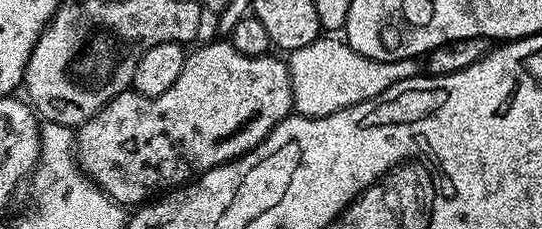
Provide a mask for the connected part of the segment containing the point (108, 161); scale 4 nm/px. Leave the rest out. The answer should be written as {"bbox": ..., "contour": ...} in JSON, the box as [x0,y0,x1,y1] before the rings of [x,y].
{"bbox":[76,41,294,208],"contour":[[[218,41],[222,42],[210,42],[207,46],[200,47],[199,50],[193,51],[191,49],[187,53],[184,60],[184,68],[180,68],[180,76],[176,76],[176,84],[172,84],[172,88],[168,88],[168,92],[160,92],[160,96],[149,98],[143,94],[137,94],[131,88],[122,94],[117,94],[107,106],[100,108],[100,112],[96,112],[96,116],[89,118],[83,126],[77,127],[76,153],[78,164],[82,167],[83,172],[113,202],[120,202],[126,208],[134,208],[147,200],[153,199],[155,196],[161,195],[163,192],[169,192],[179,186],[185,186],[187,182],[197,178],[199,174],[203,174],[205,170],[211,170],[220,164],[231,162],[233,158],[244,156],[249,150],[256,148],[256,144],[264,141],[268,136],[268,132],[272,132],[272,128],[276,128],[276,124],[280,124],[280,120],[290,117],[294,101],[292,100],[289,65],[283,59],[281,62],[278,58],[270,58],[271,55],[269,53],[248,56],[247,54],[241,54],[230,41]]]}

